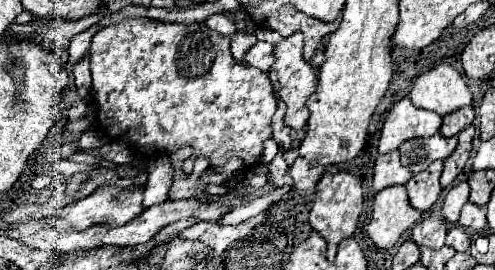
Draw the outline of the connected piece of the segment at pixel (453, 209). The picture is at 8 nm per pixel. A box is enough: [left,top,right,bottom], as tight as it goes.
[442,182,468,222]

